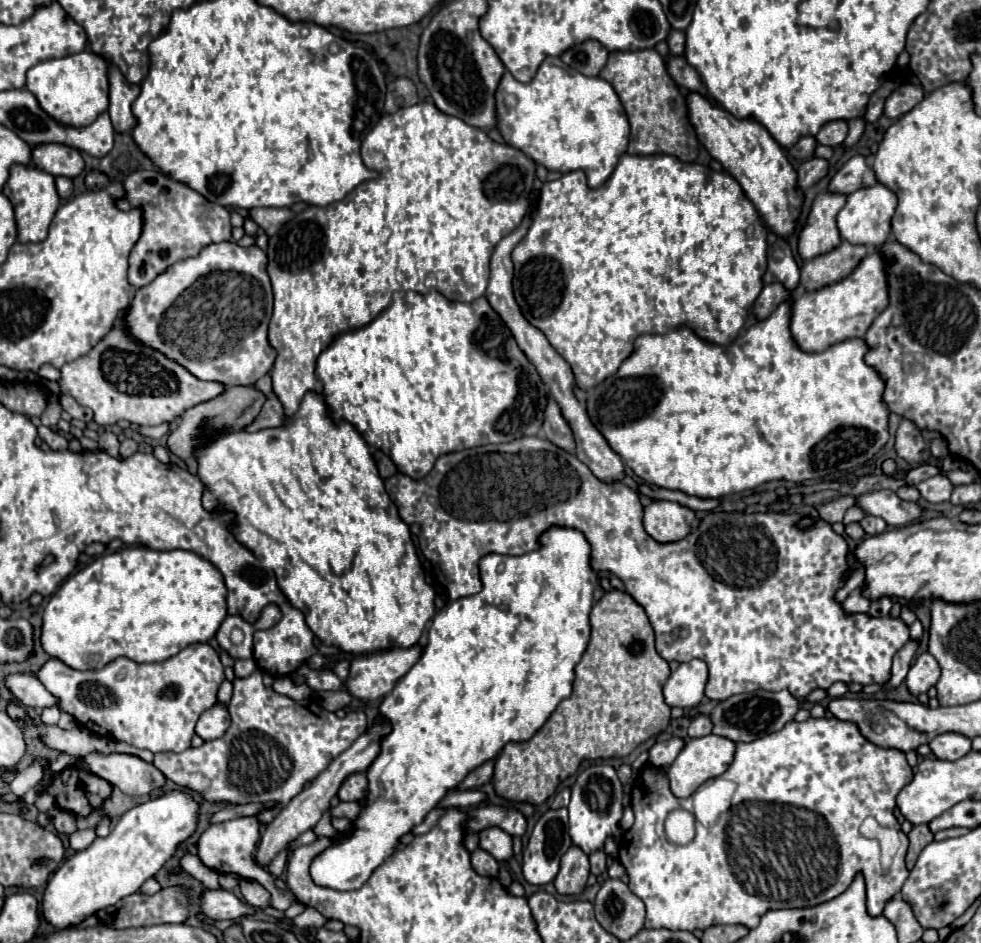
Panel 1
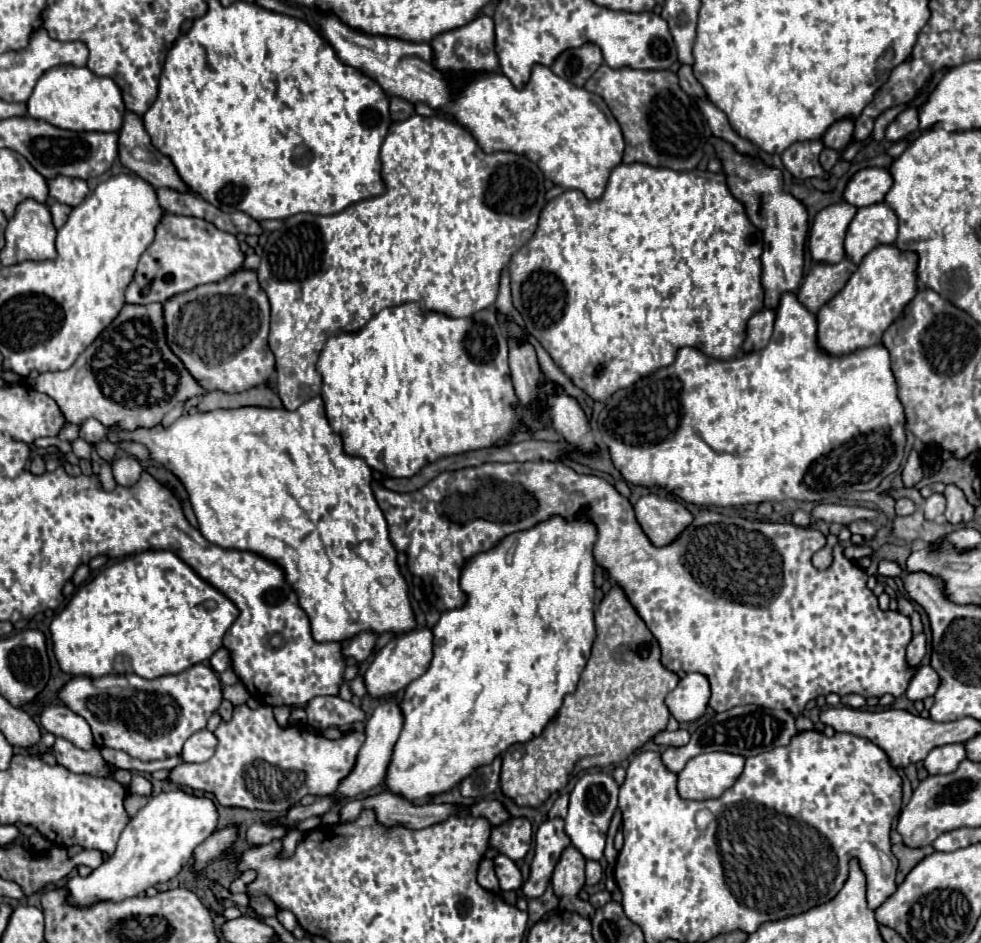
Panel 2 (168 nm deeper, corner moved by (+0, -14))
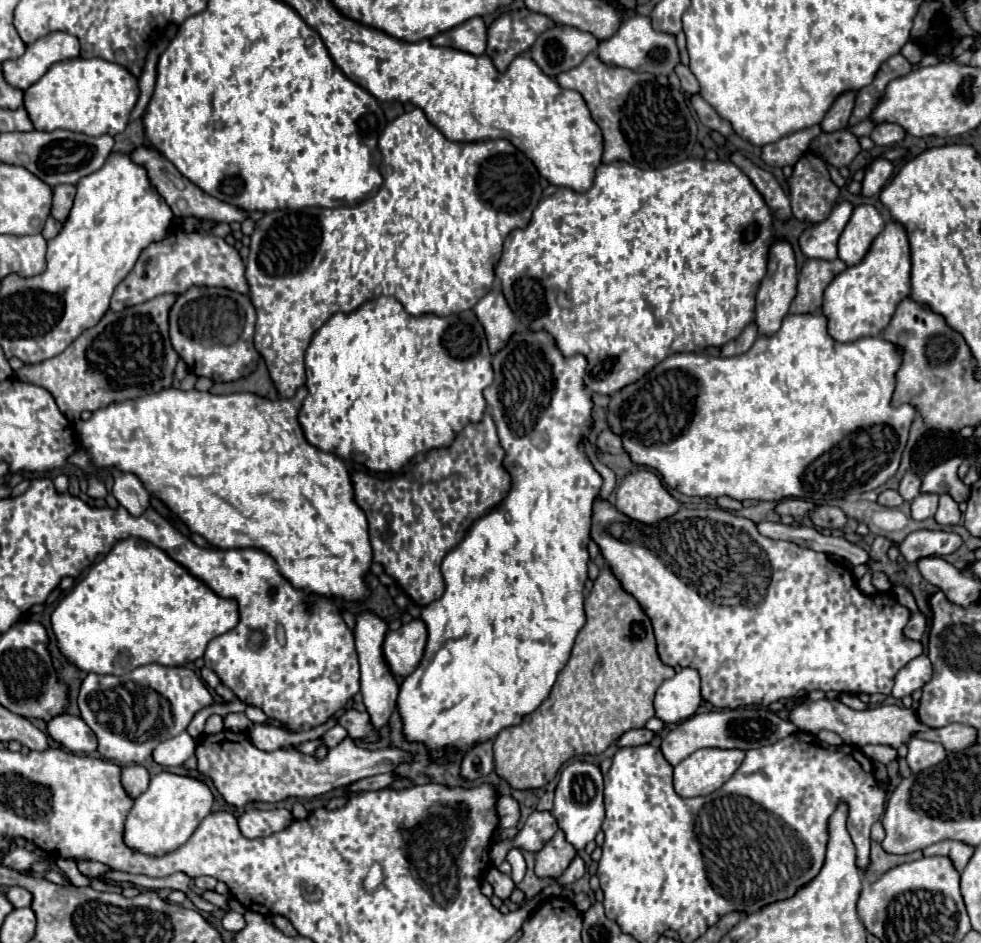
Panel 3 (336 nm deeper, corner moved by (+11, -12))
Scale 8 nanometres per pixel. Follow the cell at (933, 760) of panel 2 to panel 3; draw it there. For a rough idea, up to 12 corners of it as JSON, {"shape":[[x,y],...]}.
{"shape":[[912,738],[908,766],[922,772],[946,758],[940,742]]}

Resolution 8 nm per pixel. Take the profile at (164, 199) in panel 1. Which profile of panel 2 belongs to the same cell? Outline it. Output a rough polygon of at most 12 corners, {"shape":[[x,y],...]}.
{"shape":[[165,214],[125,292],[167,302],[243,268],[233,234]]}

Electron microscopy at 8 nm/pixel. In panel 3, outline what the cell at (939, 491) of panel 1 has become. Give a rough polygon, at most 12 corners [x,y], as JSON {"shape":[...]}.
{"shape":[[918,494],[912,500],[912,518],[924,520],[936,514],[938,496]]}

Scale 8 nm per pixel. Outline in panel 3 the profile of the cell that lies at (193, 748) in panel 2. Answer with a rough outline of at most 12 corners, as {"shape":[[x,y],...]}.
{"shape":[[188,732],[160,742],[152,758],[180,766],[196,748]]}

